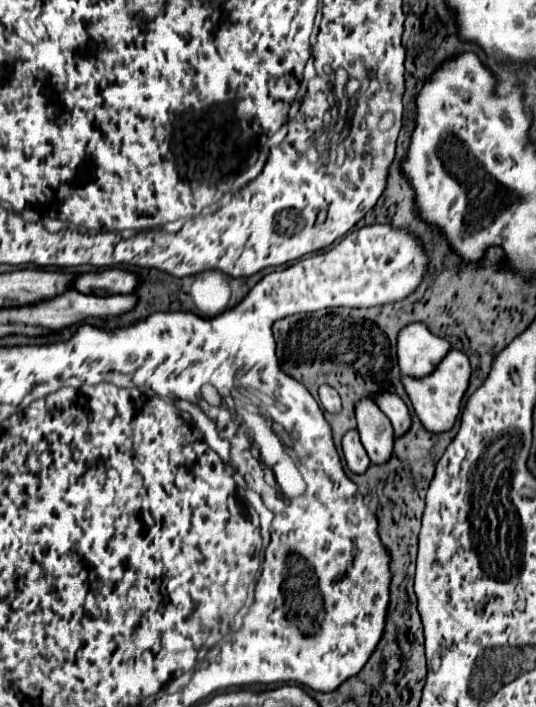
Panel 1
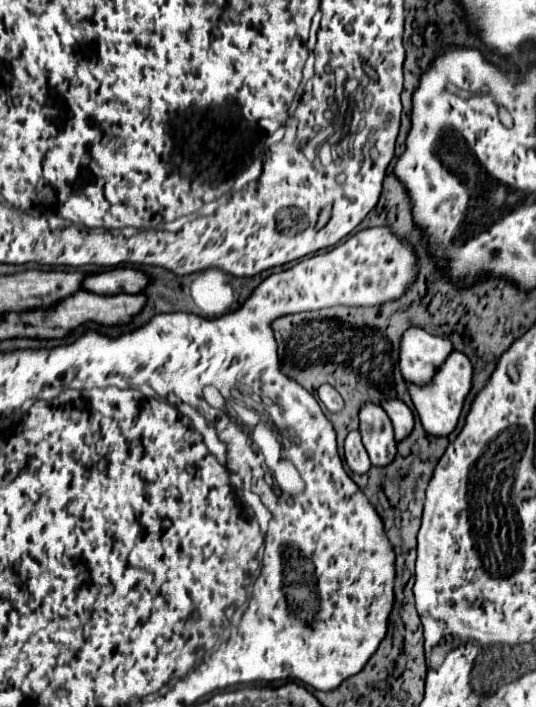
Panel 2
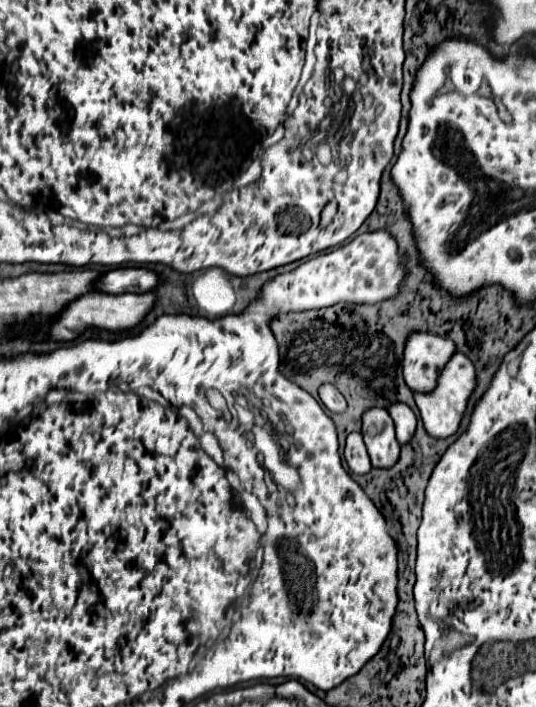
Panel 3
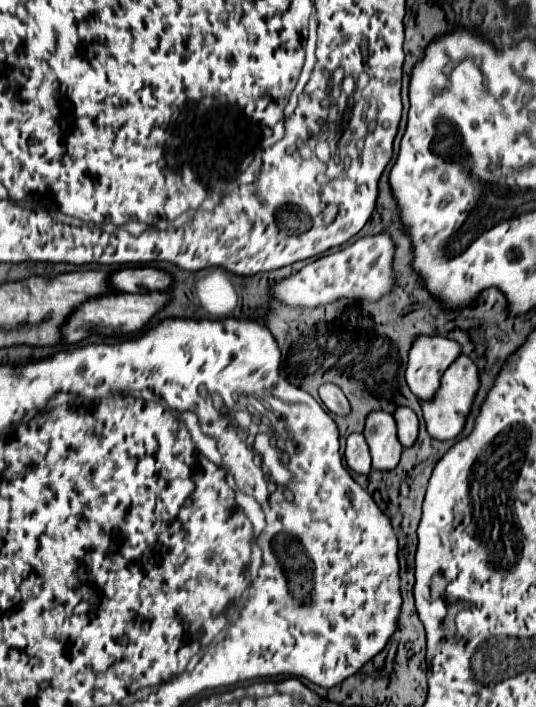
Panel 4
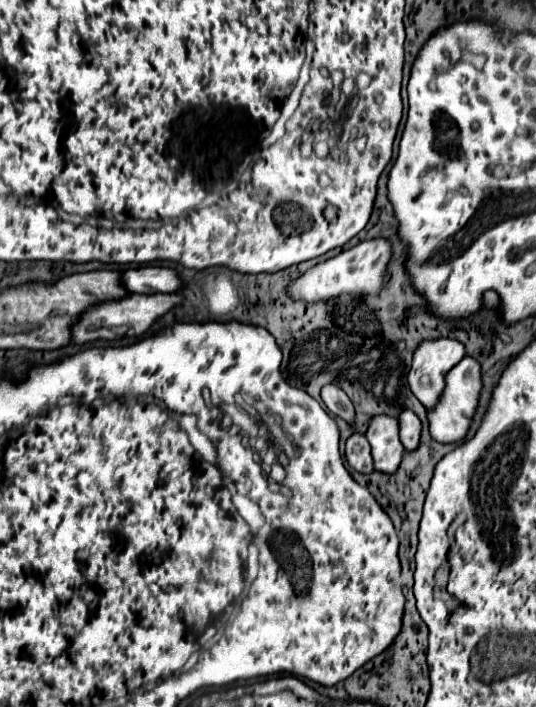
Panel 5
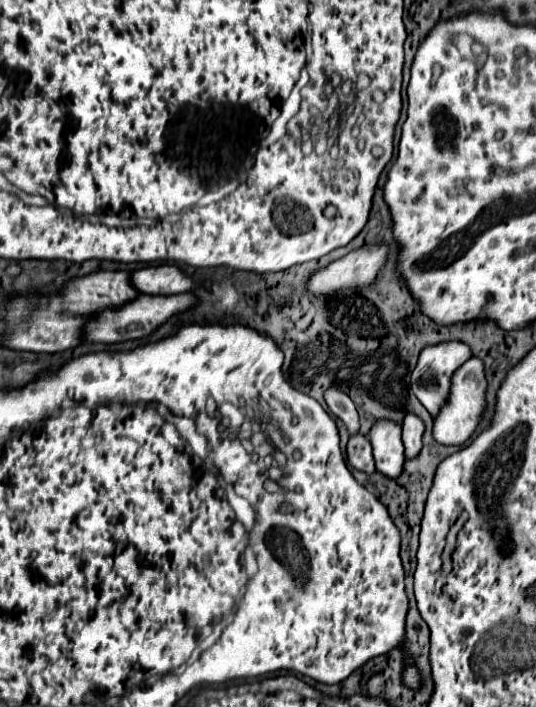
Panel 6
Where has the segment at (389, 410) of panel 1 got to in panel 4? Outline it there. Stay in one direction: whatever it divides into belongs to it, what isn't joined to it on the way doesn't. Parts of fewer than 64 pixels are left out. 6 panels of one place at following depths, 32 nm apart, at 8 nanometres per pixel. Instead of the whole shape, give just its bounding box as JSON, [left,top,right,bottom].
[392,408,418,446]

